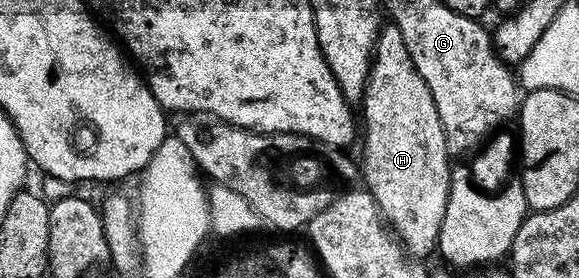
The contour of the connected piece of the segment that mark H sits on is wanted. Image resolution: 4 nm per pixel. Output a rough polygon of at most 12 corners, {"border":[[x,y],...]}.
{"border":[[383,25],[361,181],[406,253],[438,245],[452,155],[404,36]]}

